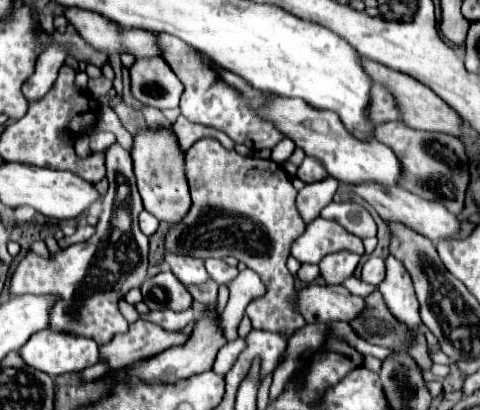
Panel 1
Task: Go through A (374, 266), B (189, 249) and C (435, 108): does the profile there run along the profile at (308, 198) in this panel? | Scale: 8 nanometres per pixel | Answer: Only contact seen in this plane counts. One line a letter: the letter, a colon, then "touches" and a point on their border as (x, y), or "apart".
A: apart
B: touches (298, 209)
C: apart

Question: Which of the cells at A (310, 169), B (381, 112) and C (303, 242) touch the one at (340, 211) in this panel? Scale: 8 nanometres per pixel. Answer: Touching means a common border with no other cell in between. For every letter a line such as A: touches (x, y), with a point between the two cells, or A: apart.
A: apart
B: apart
C: touches (342, 227)

